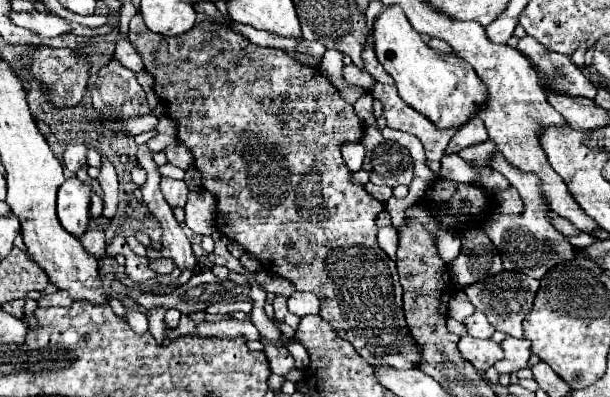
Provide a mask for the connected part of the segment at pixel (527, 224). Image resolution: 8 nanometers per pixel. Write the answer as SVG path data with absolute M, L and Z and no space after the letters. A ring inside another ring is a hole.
M495 152L495 156L489 158L489 166L499 170L511 182L511 186L515 186L519 190L523 204L525 204L523 214L519 214L519 216L491 214L487 224L485 224L485 234L493 240L493 244L497 246L497 250L503 258L503 268L515 270L515 272L525 272L525 274L541 280L547 274L547 270L551 270L553 266L567 262L567 260L573 260L577 250L551 224L549 206L547 206L547 200L541 192L541 182L537 180L537 176L533 176L533 172L521 172L519 168L513 168L505 160L505 156L501 156L499 152Z

